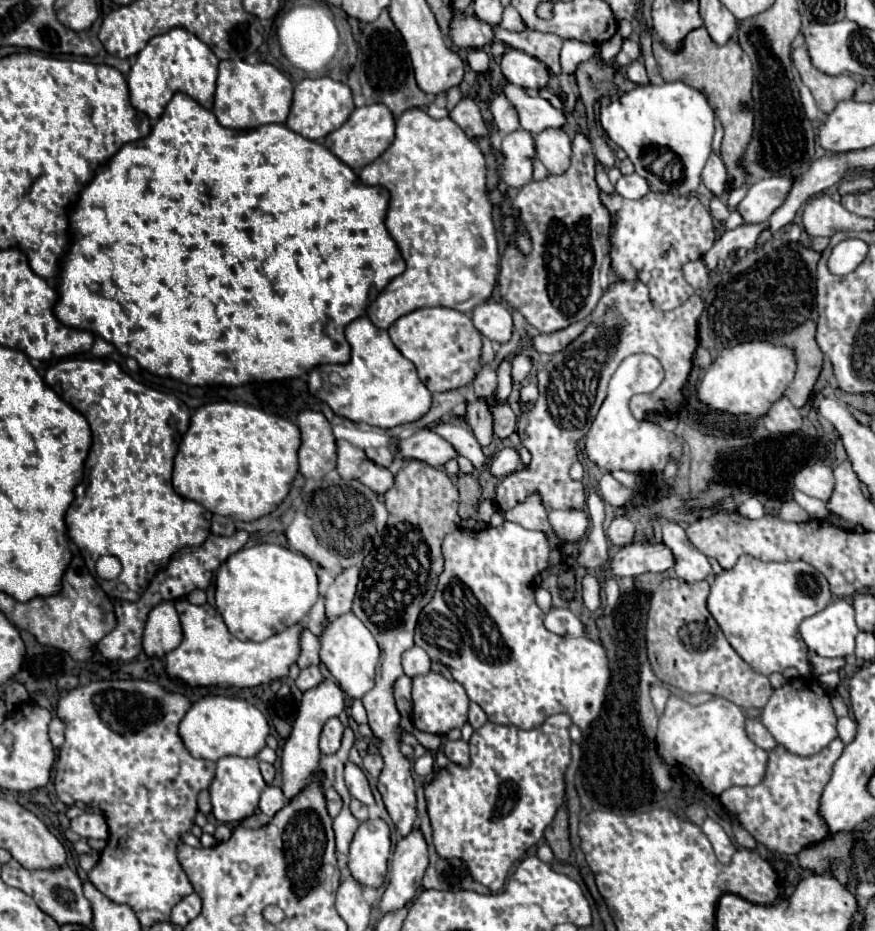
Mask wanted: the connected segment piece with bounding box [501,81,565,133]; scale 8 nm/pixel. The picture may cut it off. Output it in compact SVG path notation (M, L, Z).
M505 81L501 85L503 95L509 99L509 103L513 103L513 107L517 109L521 127L527 129L529 133L539 133L545 127L563 127L565 125L565 113L555 109L549 101L545 99L533 99L525 93L525 89L515 87L513 83Z

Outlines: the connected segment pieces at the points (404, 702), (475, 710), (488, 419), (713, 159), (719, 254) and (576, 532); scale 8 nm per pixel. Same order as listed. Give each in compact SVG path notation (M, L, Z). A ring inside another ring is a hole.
M401 675L393 683L393 697L395 697L401 717L409 717L411 715L411 677Z
M477 703L469 705L469 723L473 725L473 729L479 729L481 725L487 723L487 715L485 715L485 711Z
M475 399L467 403L467 423L471 425L477 441L481 445L489 445L493 439L493 415L487 399Z
M715 153L709 155L701 179L703 179L705 187L715 195L721 195L727 189L727 185L729 185L727 183L727 171L725 171L725 165L723 165L719 155L715 155Z
M761 223L761 225L739 225L737 229L725 231L715 241L715 247L711 251L707 251L705 257L703 257L703 263L707 265L707 269L713 271L717 267L717 261L719 259L727 259L729 251L735 249L735 247L753 249L755 247L755 241L757 241L757 235L759 235L759 231L763 227L767 227L767 223Z
M567 509L567 511L549 511L549 525L557 533L559 539L565 541L579 541L589 527L589 519L583 511Z

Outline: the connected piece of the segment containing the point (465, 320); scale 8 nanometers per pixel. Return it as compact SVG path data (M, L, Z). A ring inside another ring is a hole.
M423 307L423 309L415 309L415 311L399 317L389 327L389 337L391 337L393 345L403 353L403 357L407 357L415 365L419 379L423 381L423 385L431 393L443 393L443 391L451 391L451 389L469 385L473 381L477 369L479 369L481 333L475 329L471 317L461 313L461 311L447 309L447 307Z

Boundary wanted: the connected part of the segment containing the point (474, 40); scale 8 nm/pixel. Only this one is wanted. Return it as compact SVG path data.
M455 11L453 21L451 21L451 39L459 47L481 49L493 43L495 31L489 23L483 23L477 17L467 17Z

